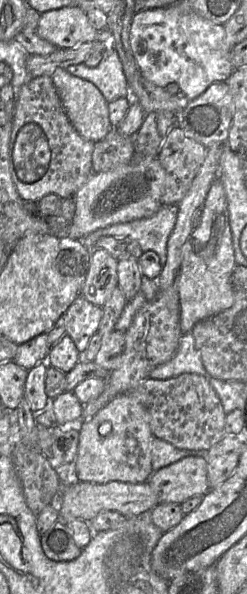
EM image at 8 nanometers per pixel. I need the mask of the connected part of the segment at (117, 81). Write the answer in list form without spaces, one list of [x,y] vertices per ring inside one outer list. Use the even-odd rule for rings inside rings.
[[[109,43],[102,60],[96,67],[91,68],[84,63],[79,63],[68,66],[66,70],[72,75],[96,85],[108,103],[130,96],[122,63],[117,51]]]

